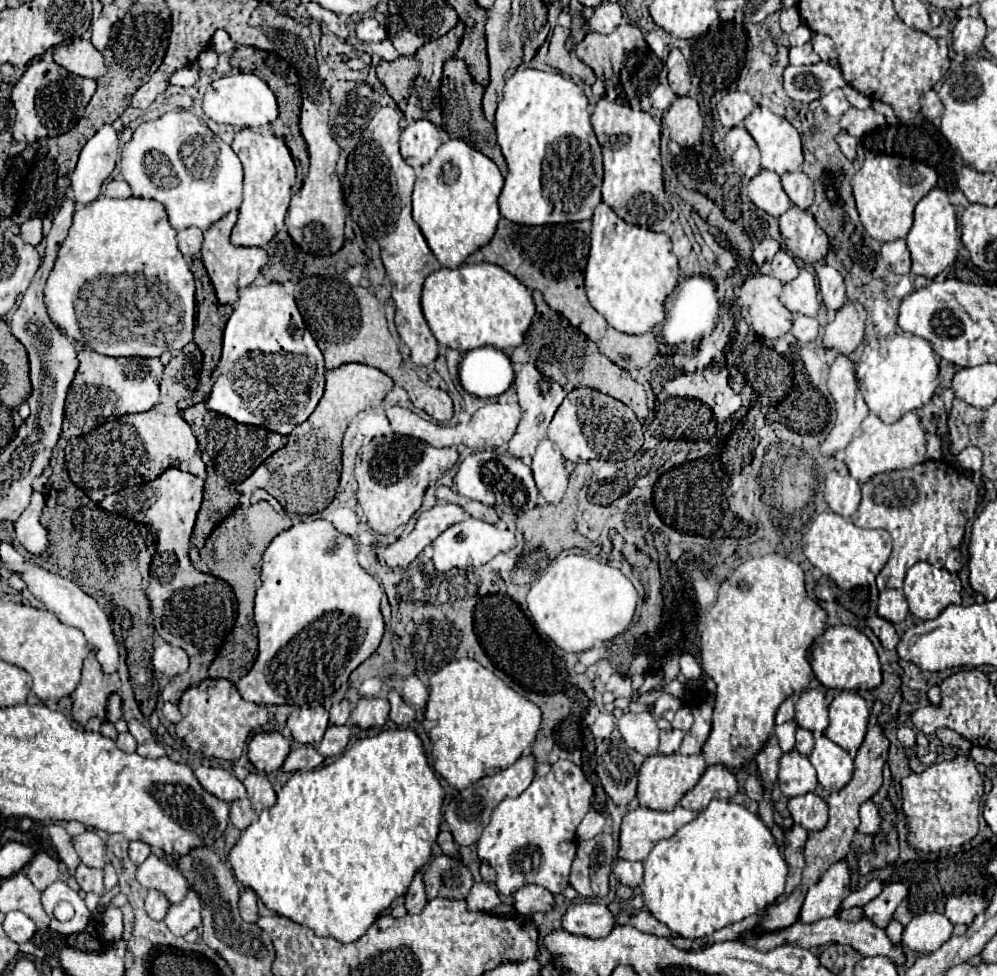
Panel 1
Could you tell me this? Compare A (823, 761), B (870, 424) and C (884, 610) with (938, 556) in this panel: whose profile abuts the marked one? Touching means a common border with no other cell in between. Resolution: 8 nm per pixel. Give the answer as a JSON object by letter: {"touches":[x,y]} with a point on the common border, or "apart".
{"A":"apart","B":{"touches":[891,470]},"C":{"touches":[891,589]}}

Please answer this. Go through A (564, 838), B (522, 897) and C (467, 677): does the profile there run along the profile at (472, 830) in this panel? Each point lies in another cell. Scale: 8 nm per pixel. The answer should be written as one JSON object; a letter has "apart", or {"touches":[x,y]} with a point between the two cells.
{"A":{"touches":[499,803]},"B":"apart","C":{"touches":[491,774]}}

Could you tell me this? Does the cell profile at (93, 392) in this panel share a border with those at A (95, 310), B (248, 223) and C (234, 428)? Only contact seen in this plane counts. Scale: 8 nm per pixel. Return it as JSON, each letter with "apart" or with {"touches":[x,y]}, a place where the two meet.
{"A":{"touches":[119,356]},"B":"apart","C":"apart"}

